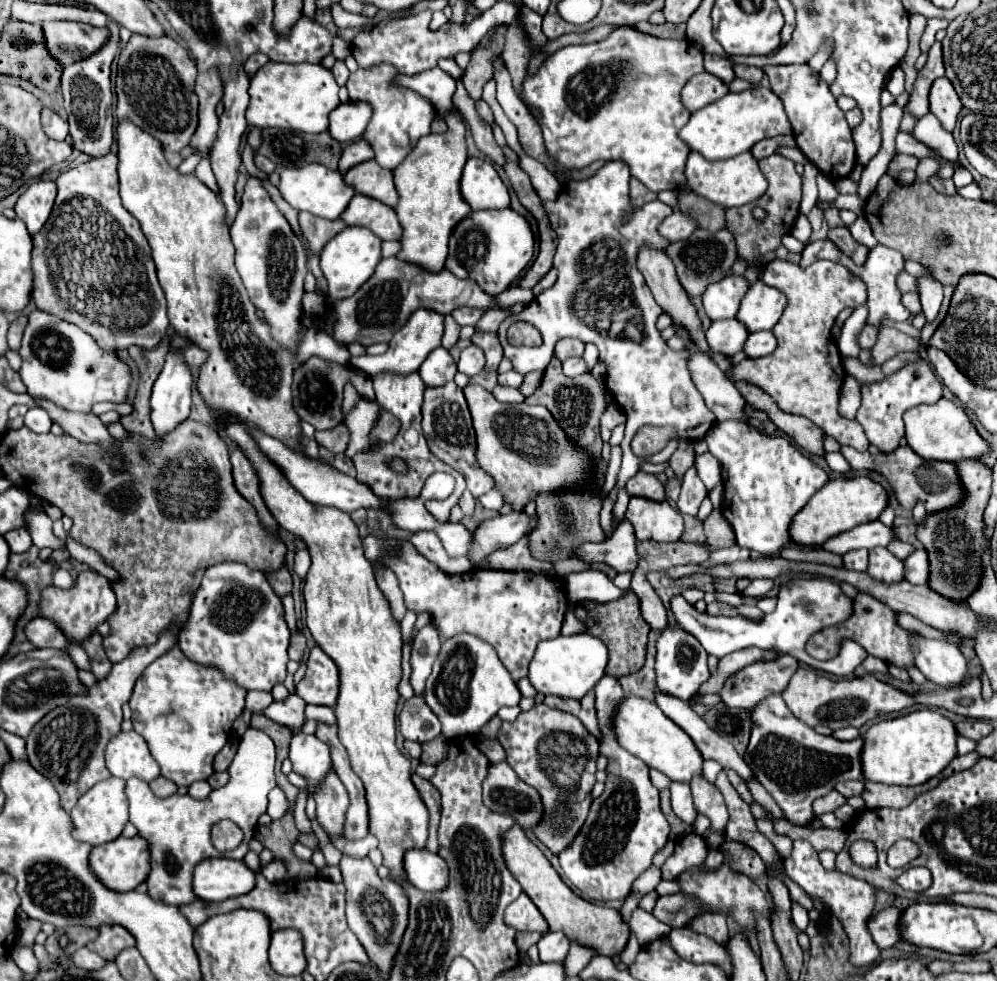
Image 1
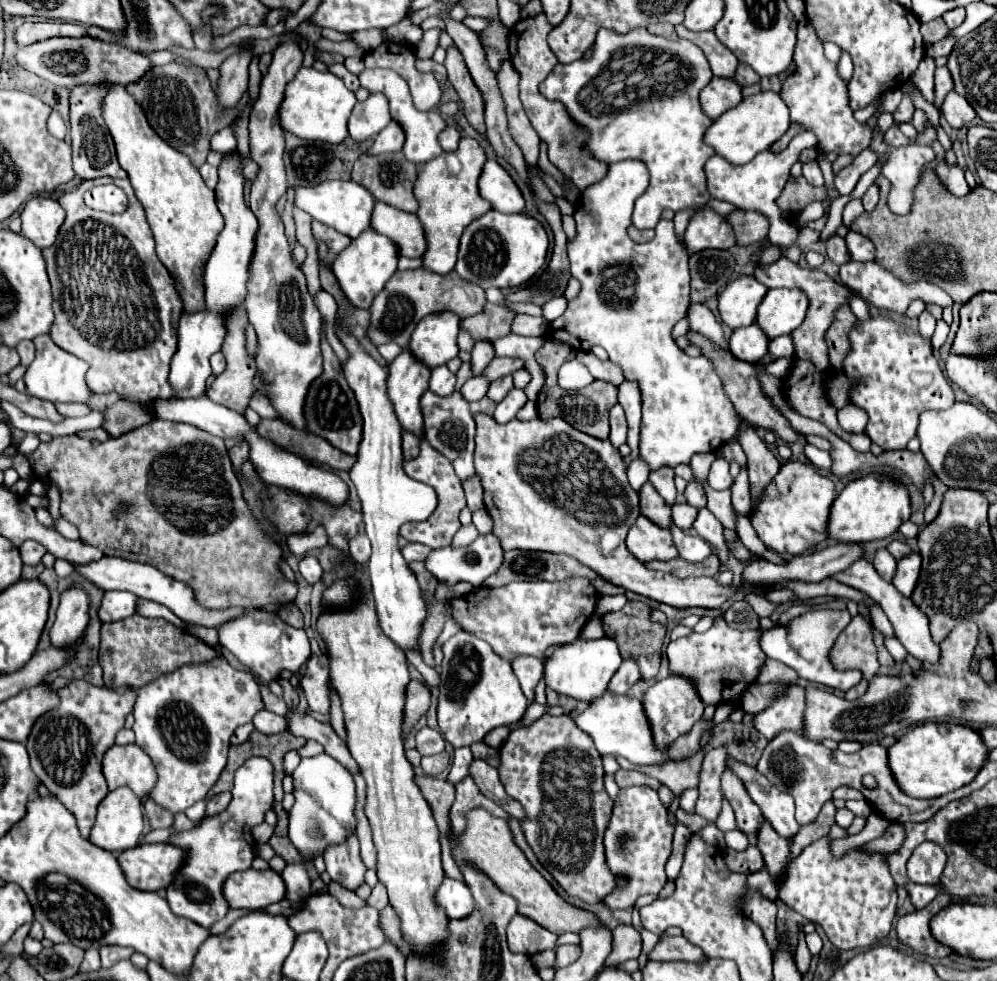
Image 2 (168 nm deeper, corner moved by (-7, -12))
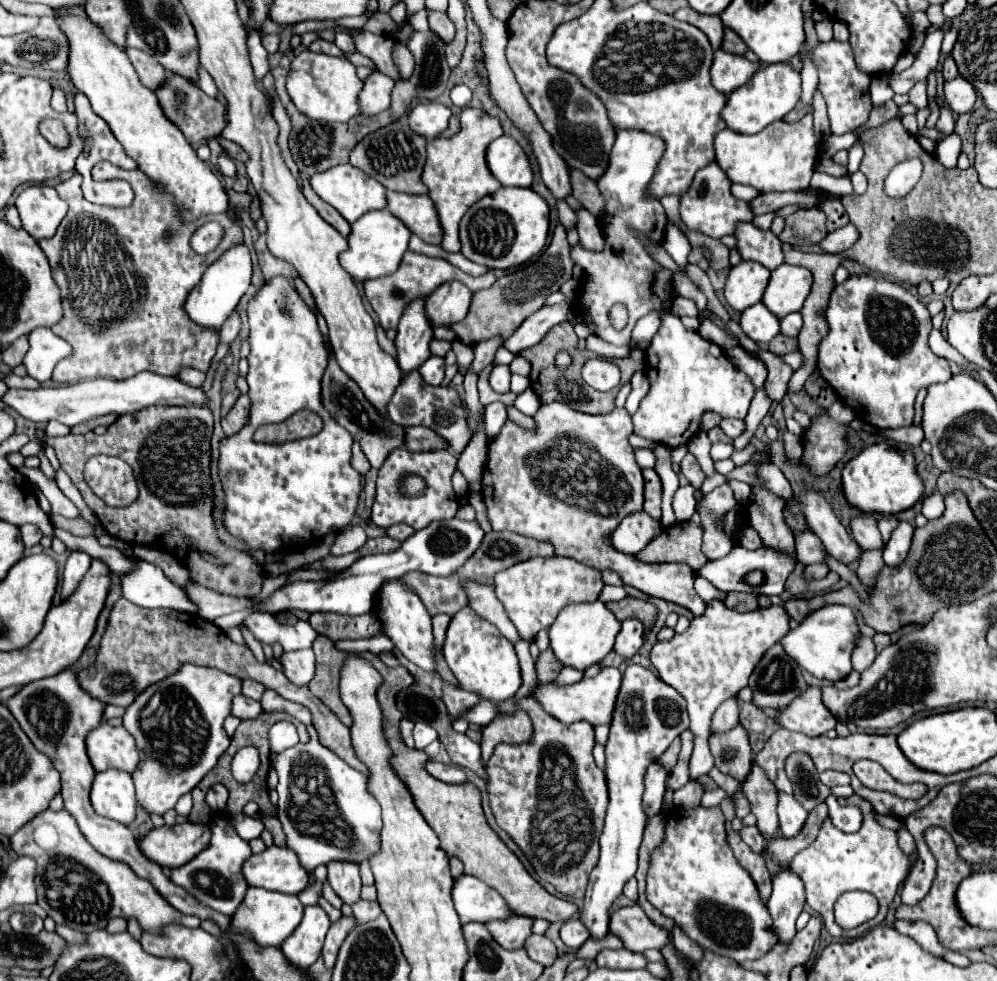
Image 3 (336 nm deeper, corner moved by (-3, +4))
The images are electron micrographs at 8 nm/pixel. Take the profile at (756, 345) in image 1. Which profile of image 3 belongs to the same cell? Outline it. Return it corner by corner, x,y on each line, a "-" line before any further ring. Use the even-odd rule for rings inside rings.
801,312
787,314
787,316
781,320
781,334
785,334
785,336
797,336
797,334
801,332
801,326
803,326

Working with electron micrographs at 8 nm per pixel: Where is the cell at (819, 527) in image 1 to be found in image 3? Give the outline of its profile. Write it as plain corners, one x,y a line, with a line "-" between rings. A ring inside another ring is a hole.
881,442
867,446
843,468
843,490
847,502
861,512
897,514
915,506
915,502
921,500
925,486
917,474
915,456
909,450
905,452

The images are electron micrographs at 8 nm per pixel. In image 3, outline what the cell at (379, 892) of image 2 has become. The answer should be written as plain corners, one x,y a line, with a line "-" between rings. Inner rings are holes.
359,900
357,904
353,904
353,918
355,924
363,924
369,922
373,918
377,918
381,914
381,908
377,902
367,902
367,900

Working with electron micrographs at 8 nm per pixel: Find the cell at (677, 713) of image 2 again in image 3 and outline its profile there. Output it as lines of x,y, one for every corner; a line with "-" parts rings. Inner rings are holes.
627,666
621,680
621,692
617,696
613,724
609,726
609,738
605,744
605,780
609,788
609,806
605,816
605,828
601,832
601,858
589,876
585,894
585,906
581,920
589,928
591,938
603,938
609,932
609,906
621,894
625,882
635,876
637,850
643,838
647,822
641,798
645,792
643,776
647,766
657,762
667,746
689,726
685,712
685,700
677,690
669,688
659,676
643,666

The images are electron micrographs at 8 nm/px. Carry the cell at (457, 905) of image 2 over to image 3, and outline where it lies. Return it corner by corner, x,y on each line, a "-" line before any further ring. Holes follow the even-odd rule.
467,874
455,880
453,902
461,918
461,924
467,922
487,924
489,920
507,920
515,914
505,904
503,896
497,890
489,888
485,882

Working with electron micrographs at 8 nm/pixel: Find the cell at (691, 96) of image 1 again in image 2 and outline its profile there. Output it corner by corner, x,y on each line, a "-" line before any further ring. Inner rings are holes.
713,78
699,94
701,108
711,120
719,118
723,112
737,106
741,100
741,86
735,80
727,78

